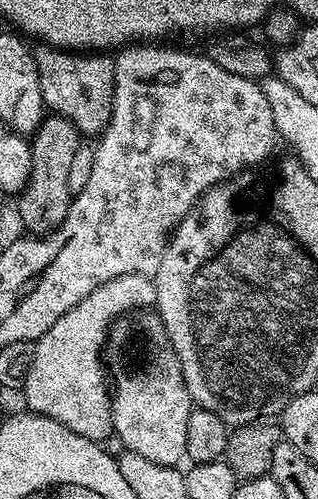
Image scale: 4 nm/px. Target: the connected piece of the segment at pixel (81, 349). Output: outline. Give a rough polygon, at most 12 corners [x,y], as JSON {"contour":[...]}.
{"contour":[[155,283],[98,286],[35,342],[21,397],[69,432],[111,438],[105,347]]}

